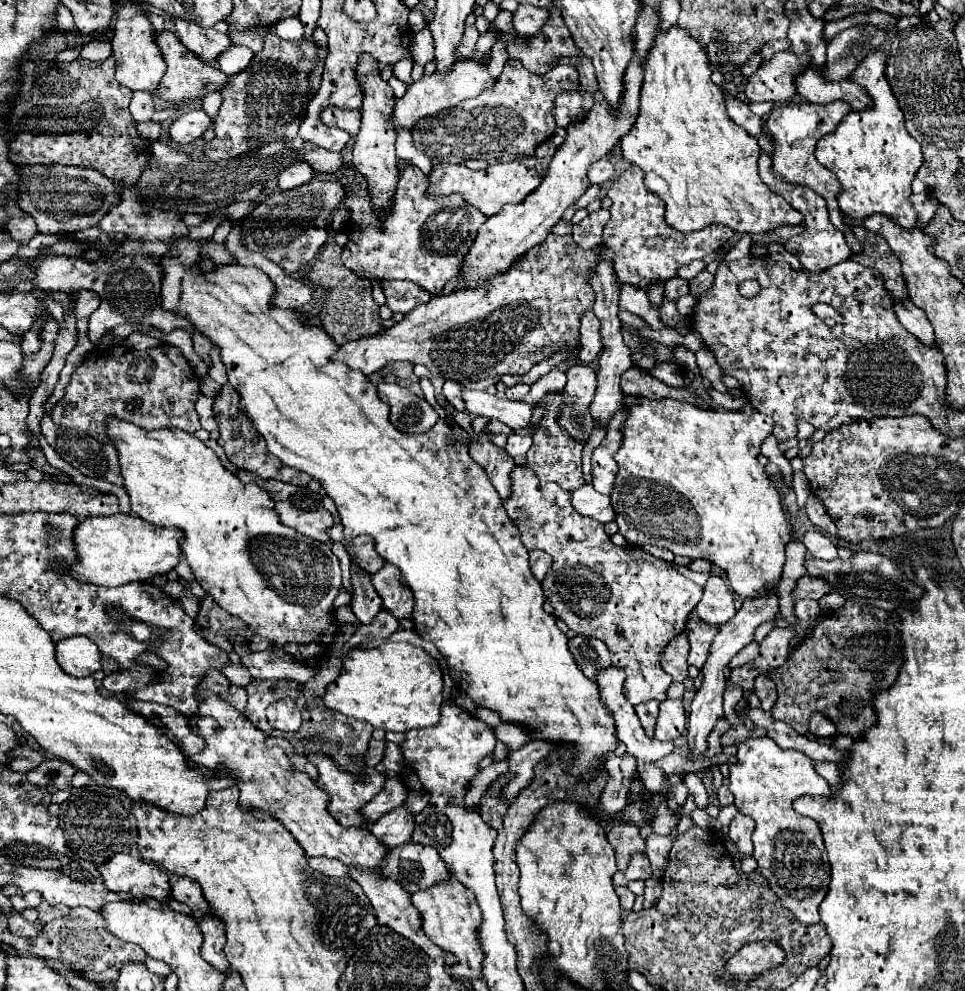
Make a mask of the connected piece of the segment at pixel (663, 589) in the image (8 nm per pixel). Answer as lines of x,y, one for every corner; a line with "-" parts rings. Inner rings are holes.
514,467
510,479
512,497
504,501
504,509
508,511
512,523
518,527
524,547
528,551
540,549
548,553
554,561
546,577
540,581
546,593
544,609
562,619
578,635
596,637
606,643
608,651
612,653
612,665
622,667
626,673
624,691
632,705
652,699
664,701
672,677
660,669
660,653
664,651
668,641
684,631
688,615
694,611
702,597
702,587
680,575
676,569
672,569
670,563
656,559
640,547
616,547
604,533
604,525
574,511
570,503
570,491
564,491
556,483
542,483
530,467

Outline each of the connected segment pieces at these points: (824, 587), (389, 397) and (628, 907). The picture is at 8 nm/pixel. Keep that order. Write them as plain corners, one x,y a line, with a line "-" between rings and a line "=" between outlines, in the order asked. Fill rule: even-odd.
804,575
798,579
796,589
794,589
794,599
822,599
824,595
828,595
832,591
832,587
824,581
824,577
812,577
812,575
=
380,383
378,397
390,405
390,421
402,433
426,433
440,419
426,399
400,389
400,385
=
616,887
616,893
620,897
620,905
624,911
632,911
634,905
634,895
628,891
628,887

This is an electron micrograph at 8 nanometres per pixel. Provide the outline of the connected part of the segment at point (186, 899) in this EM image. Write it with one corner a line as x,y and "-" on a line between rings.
172,873
170,885
172,885
174,899
180,903
186,903
192,909
192,915
196,917
196,921
200,921
200,917
204,917
204,913
210,911
210,905
202,895
202,887
194,879

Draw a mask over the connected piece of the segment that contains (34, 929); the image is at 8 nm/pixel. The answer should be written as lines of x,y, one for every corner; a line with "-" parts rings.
14,913
14,915
10,915
8,929
20,937
36,937
42,931
42,923
40,921
28,921
20,913

